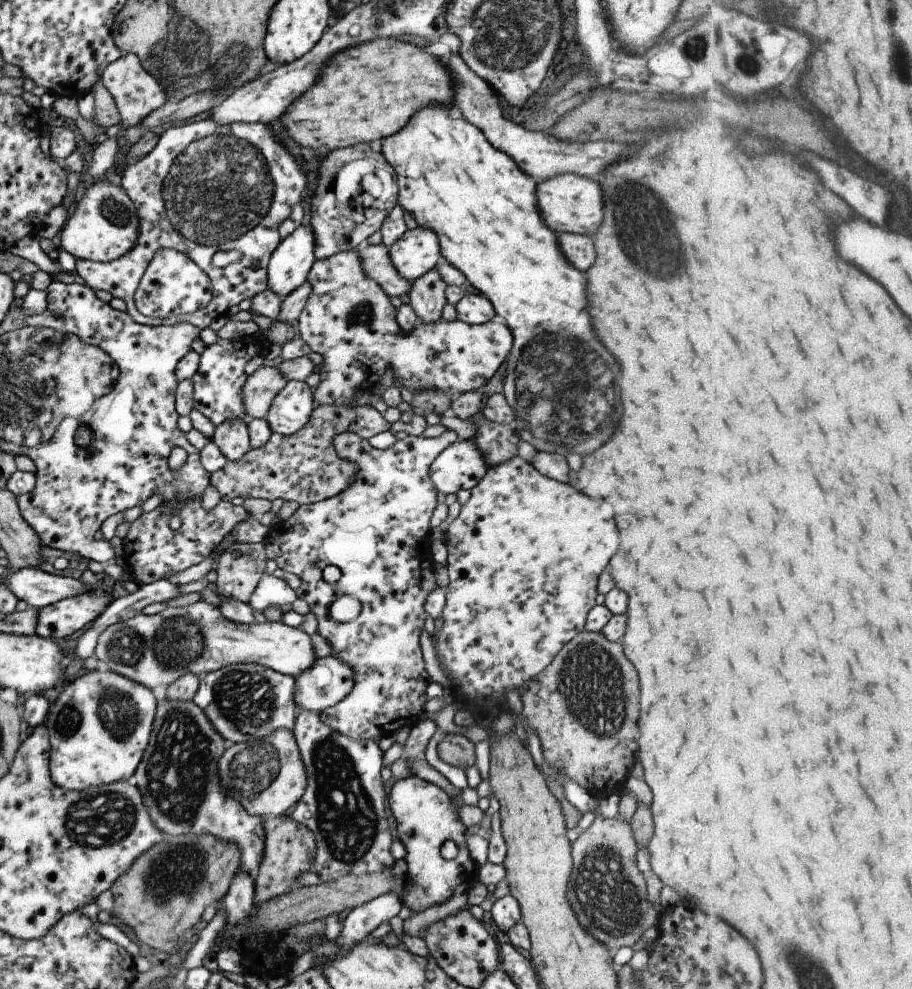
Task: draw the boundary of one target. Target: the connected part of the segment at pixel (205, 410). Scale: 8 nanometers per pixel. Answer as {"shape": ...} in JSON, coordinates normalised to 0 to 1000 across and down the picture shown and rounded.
{"shape":[[[285,337],[268,342],[258,342],[253,345],[238,342],[230,350],[225,350],[217,365],[217,372],[214,379],[208,383],[211,387],[211,411],[227,423],[228,427],[236,433],[248,426],[263,426],[271,430],[276,423],[268,415],[265,393],[271,382],[287,371],[288,364],[294,357],[297,348]]]}

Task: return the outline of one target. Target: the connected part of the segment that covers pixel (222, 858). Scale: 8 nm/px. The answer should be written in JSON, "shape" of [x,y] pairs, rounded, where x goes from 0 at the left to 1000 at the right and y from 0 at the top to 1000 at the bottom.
{"shape":[[[183,844],[178,851],[155,863],[139,883],[133,884],[118,899],[125,911],[123,924],[144,938],[148,950],[174,961],[175,965],[184,966],[188,960],[198,953],[203,940],[217,932],[224,918],[242,910],[248,904],[259,882],[262,866],[257,854],[238,850],[230,844]]]}

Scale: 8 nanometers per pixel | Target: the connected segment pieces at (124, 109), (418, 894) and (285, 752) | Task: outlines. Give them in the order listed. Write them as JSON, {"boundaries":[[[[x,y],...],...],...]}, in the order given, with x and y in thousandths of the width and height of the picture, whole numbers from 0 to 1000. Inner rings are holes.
{"boundaries":[[[[135,54],[125,63],[115,67],[110,82],[124,99],[132,118],[129,129],[133,131],[149,127],[161,115],[175,109],[182,102],[180,91],[170,79],[155,69],[150,57],[145,54]]],[[[450,784],[436,788],[429,795],[424,815],[429,818],[429,827],[433,828],[435,849],[443,853],[445,860],[442,870],[446,874],[446,881],[443,886],[448,896],[443,900],[440,914],[451,918],[452,923],[457,923],[490,912],[503,893],[514,898],[513,893],[523,879],[510,856],[510,837],[504,833],[493,806],[484,797]],[[489,849],[501,854],[501,866],[497,870],[484,868],[482,857]]],[[[305,737],[295,744],[251,754],[238,772],[242,802],[264,813],[271,824],[288,828],[309,825],[336,797],[336,784],[320,740]]]]}

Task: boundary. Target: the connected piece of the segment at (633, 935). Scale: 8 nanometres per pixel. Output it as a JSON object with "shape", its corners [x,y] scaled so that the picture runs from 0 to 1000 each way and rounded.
{"shape":[[[652,824],[647,835],[639,839],[625,855],[627,882],[622,894],[621,908],[635,935],[666,960],[694,957],[703,948],[707,939],[720,934],[720,923],[708,908],[708,896],[705,892],[708,887],[696,876],[697,852],[690,831],[677,825],[662,827]]]}

